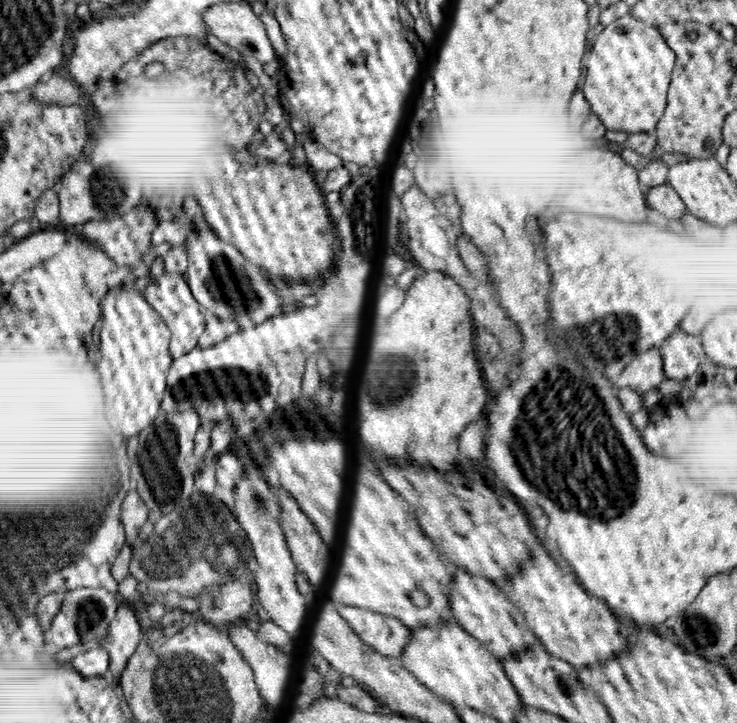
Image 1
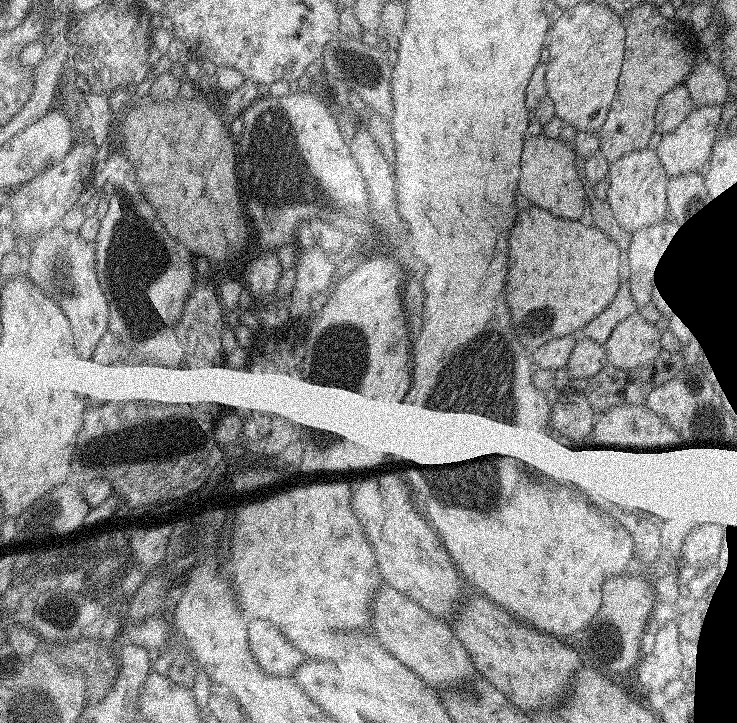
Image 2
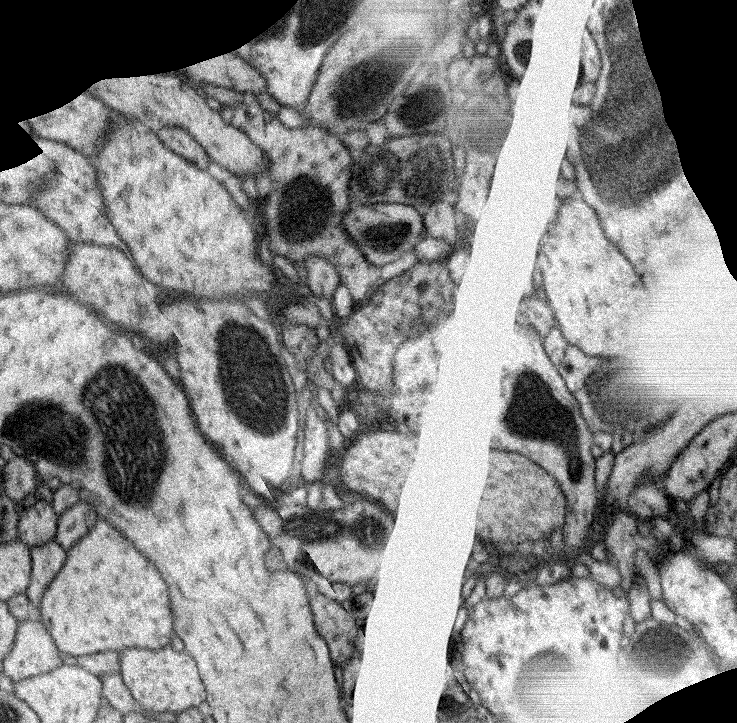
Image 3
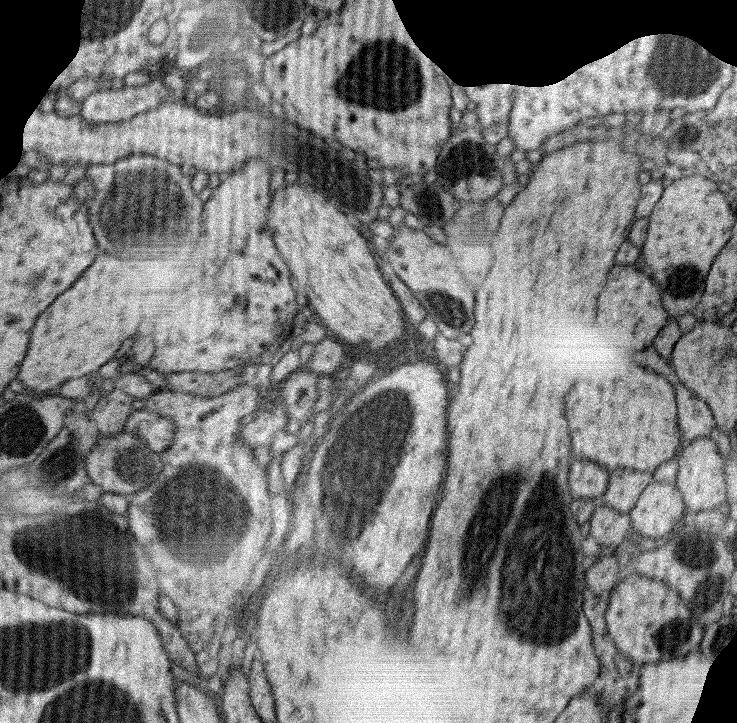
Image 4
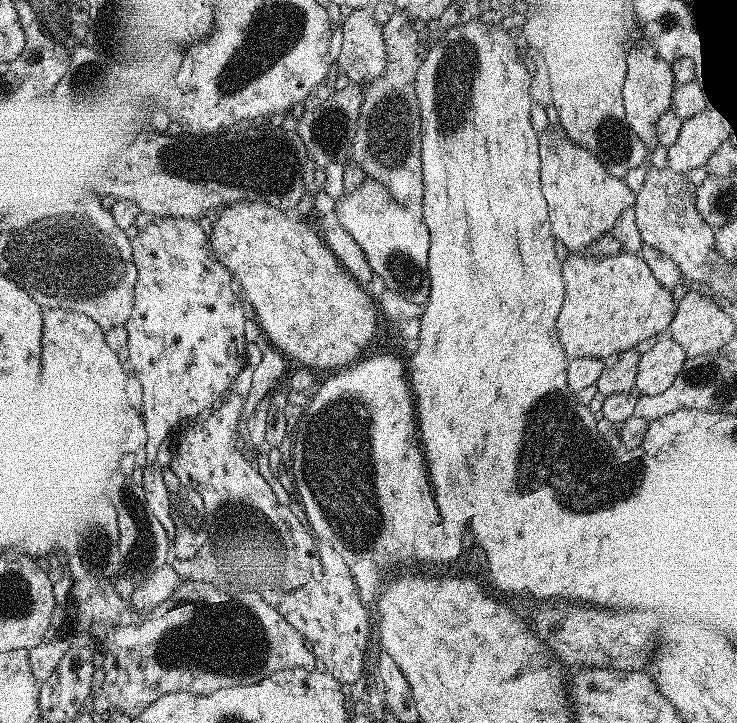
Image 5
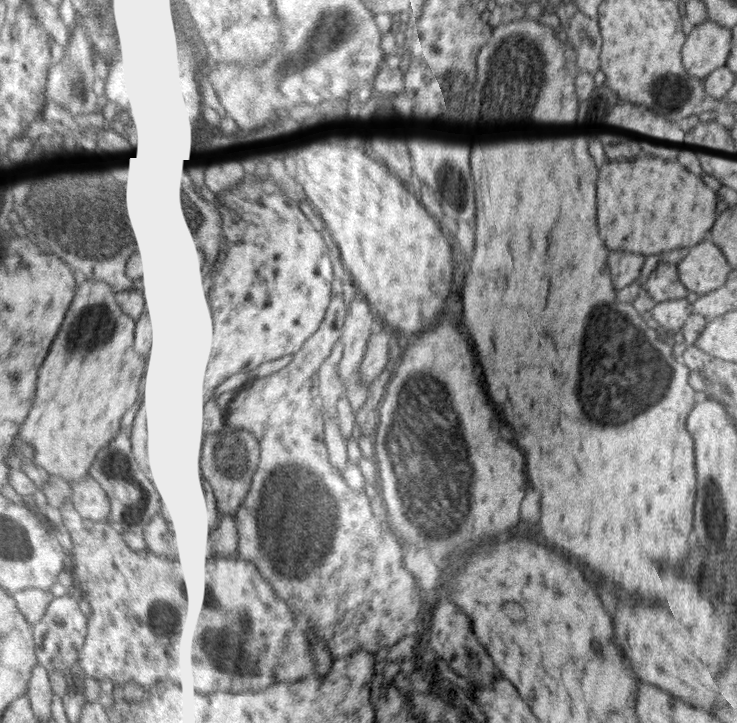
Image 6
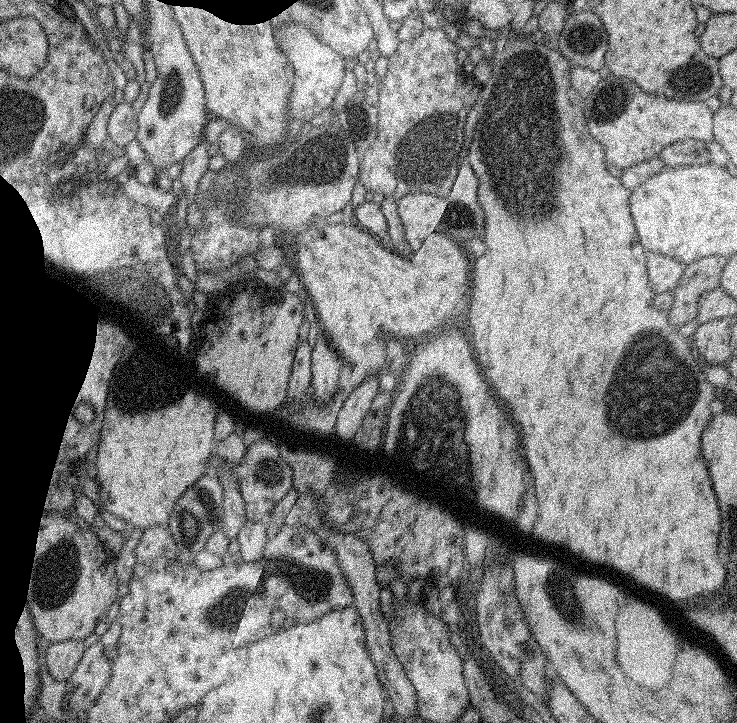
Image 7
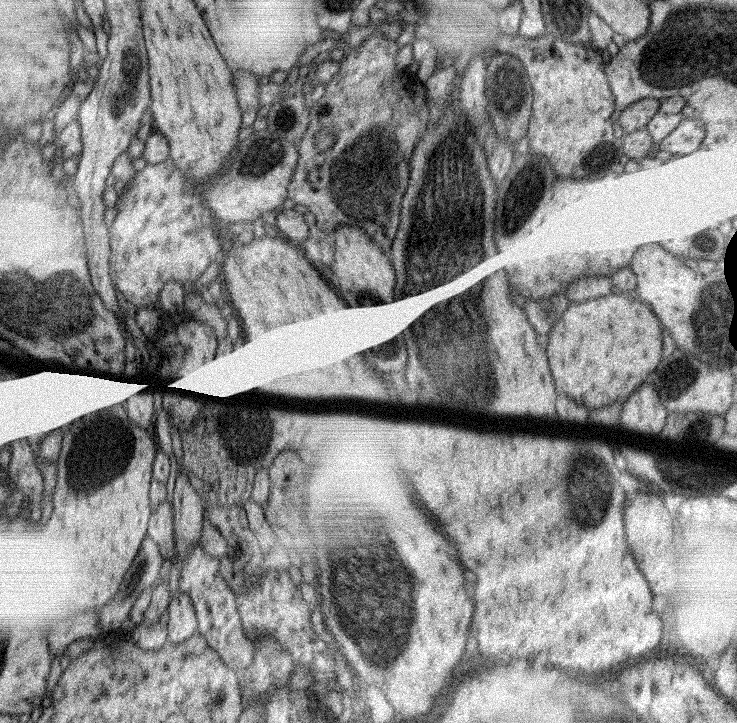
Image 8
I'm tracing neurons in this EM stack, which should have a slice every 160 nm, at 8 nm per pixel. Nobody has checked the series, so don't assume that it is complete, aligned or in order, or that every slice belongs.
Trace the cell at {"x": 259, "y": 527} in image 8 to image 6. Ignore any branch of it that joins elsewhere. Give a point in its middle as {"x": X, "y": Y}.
{"x": 331, "y": 386}

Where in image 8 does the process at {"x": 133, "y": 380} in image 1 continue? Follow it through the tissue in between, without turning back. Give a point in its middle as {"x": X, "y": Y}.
{"x": 105, "y": 495}

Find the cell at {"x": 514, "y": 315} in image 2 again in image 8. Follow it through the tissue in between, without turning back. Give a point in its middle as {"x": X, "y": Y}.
{"x": 607, "y": 351}

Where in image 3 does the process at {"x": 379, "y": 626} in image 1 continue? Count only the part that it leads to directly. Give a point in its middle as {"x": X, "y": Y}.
{"x": 179, "y": 141}

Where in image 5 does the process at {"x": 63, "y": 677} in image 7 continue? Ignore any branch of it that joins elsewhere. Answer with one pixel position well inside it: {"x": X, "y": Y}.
{"x": 45, "y": 657}

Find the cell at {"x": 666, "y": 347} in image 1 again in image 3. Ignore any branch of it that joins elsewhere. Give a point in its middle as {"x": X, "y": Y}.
{"x": 37, "y": 524}

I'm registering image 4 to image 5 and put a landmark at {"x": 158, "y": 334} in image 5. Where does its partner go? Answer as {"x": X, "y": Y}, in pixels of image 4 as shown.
{"x": 196, "y": 300}

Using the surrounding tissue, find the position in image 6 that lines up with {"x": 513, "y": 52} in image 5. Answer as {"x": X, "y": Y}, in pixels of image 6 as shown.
{"x": 570, "y": 31}

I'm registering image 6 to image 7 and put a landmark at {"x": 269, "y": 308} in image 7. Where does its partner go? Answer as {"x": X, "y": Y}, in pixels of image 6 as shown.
{"x": 294, "y": 233}

